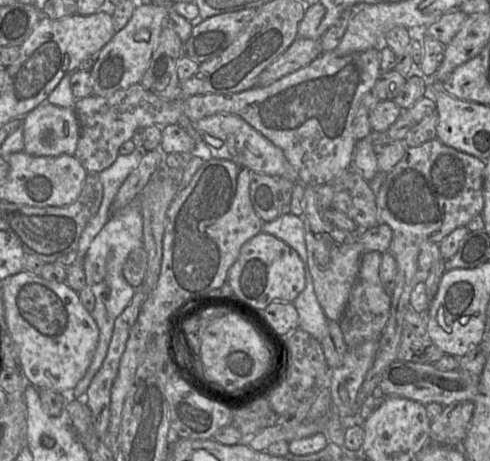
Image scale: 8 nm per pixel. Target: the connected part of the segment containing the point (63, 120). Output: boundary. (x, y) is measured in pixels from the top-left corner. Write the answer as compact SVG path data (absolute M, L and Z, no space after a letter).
M43 102L22 118L24 150L32 156L74 155L79 123L72 108Z

